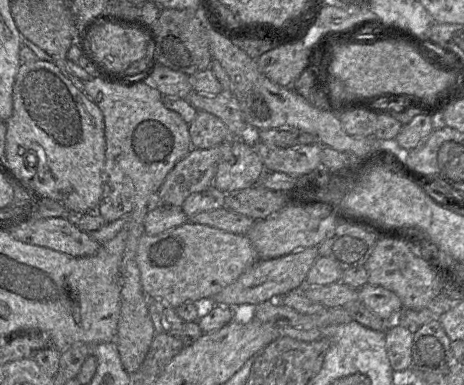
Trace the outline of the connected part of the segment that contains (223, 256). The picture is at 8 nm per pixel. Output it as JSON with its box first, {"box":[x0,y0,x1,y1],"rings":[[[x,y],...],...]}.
{"box":[136,221,259,308],"rings":[[[190,221],[156,235],[144,234],[137,246],[136,262],[141,283],[148,299],[159,299],[172,308],[187,301],[202,301],[203,308],[210,299],[237,280],[259,256],[245,235]]]}

